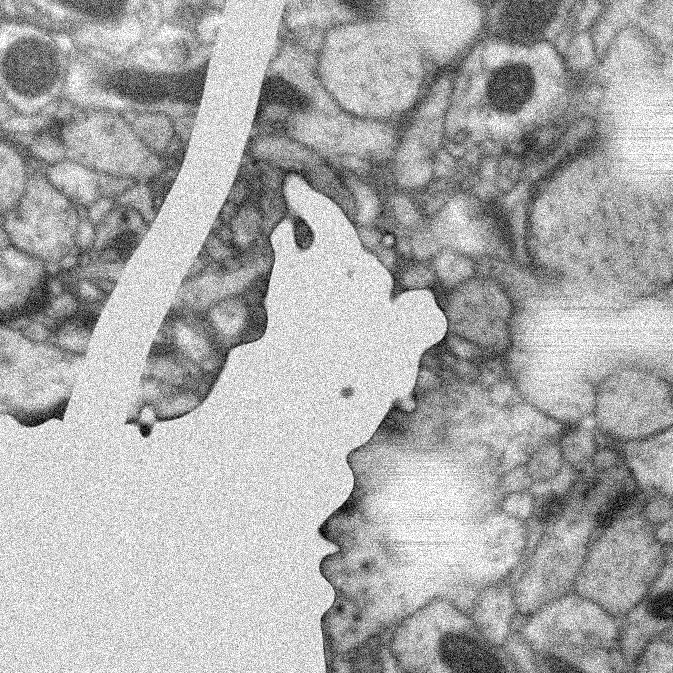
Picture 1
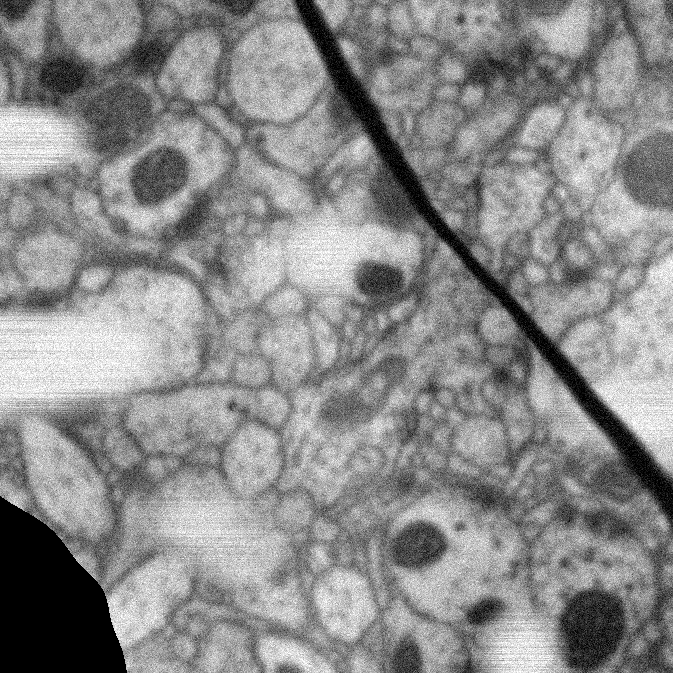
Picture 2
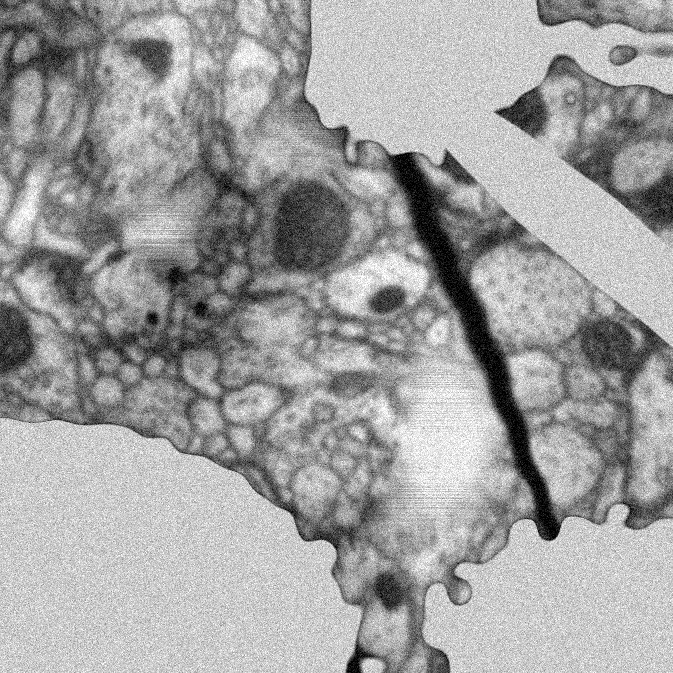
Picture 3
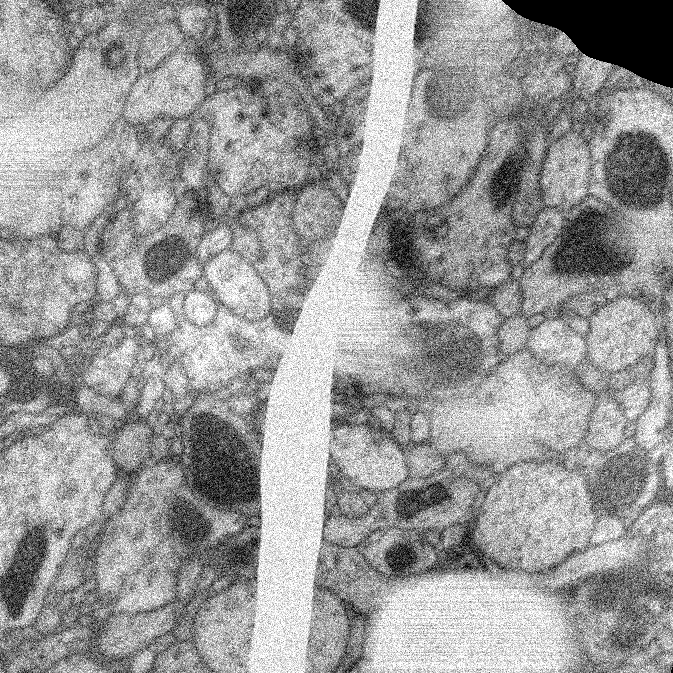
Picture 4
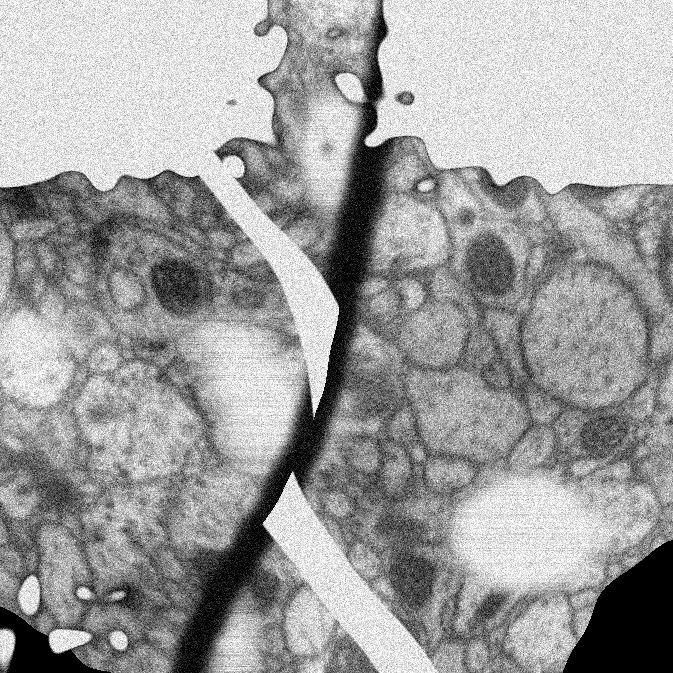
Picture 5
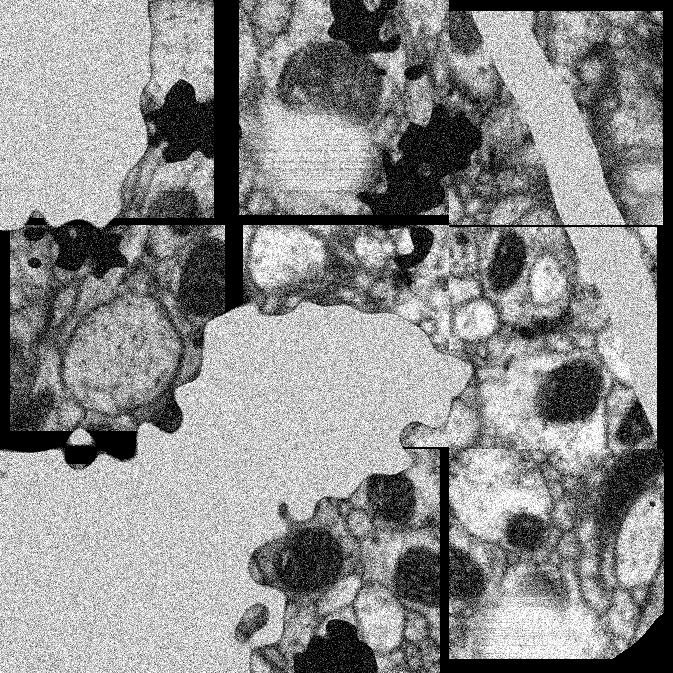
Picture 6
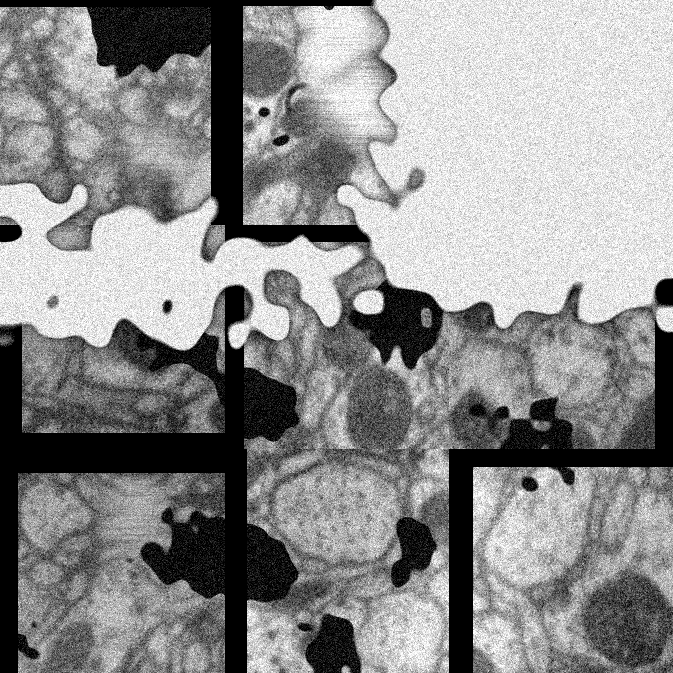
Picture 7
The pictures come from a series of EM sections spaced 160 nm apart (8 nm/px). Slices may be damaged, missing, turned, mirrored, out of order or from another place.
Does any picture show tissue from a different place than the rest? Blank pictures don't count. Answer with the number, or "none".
none

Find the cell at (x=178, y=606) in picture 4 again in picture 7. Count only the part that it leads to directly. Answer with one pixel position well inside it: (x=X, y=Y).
(x=617, y=510)

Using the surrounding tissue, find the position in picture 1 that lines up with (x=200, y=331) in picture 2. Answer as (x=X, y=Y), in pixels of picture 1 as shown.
(x=548, y=269)

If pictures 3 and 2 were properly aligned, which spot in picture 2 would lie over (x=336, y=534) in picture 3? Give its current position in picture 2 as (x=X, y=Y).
(x=474, y=485)

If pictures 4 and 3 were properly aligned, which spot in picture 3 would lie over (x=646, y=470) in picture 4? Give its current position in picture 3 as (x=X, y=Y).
(x=626, y=362)

